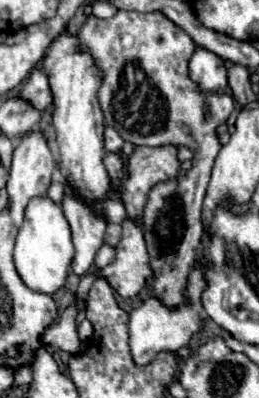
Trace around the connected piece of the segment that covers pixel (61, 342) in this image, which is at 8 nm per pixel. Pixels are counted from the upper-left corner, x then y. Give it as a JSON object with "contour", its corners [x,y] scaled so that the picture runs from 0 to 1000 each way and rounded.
{"contour":[[[297,754],[251,774],[228,809],[212,809],[166,844],[166,874],[181,874],[197,889],[220,879],[251,879],[266,889],[290,889],[313,879],[313,854],[297,839]]]}

